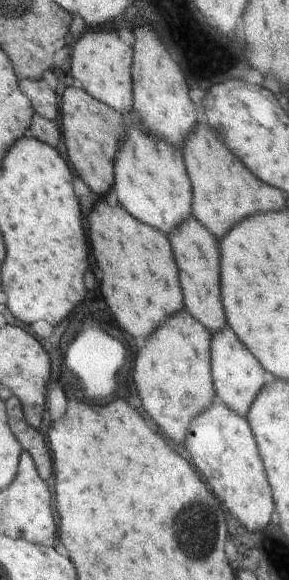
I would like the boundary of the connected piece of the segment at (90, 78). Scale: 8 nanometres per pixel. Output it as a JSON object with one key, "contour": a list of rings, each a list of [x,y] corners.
{"contour":[[[88,29],[82,36],[82,40],[73,42],[71,57],[73,76],[82,82],[83,88],[92,96],[125,114],[134,108],[133,64],[135,63],[135,48],[124,42],[118,32]]]}

